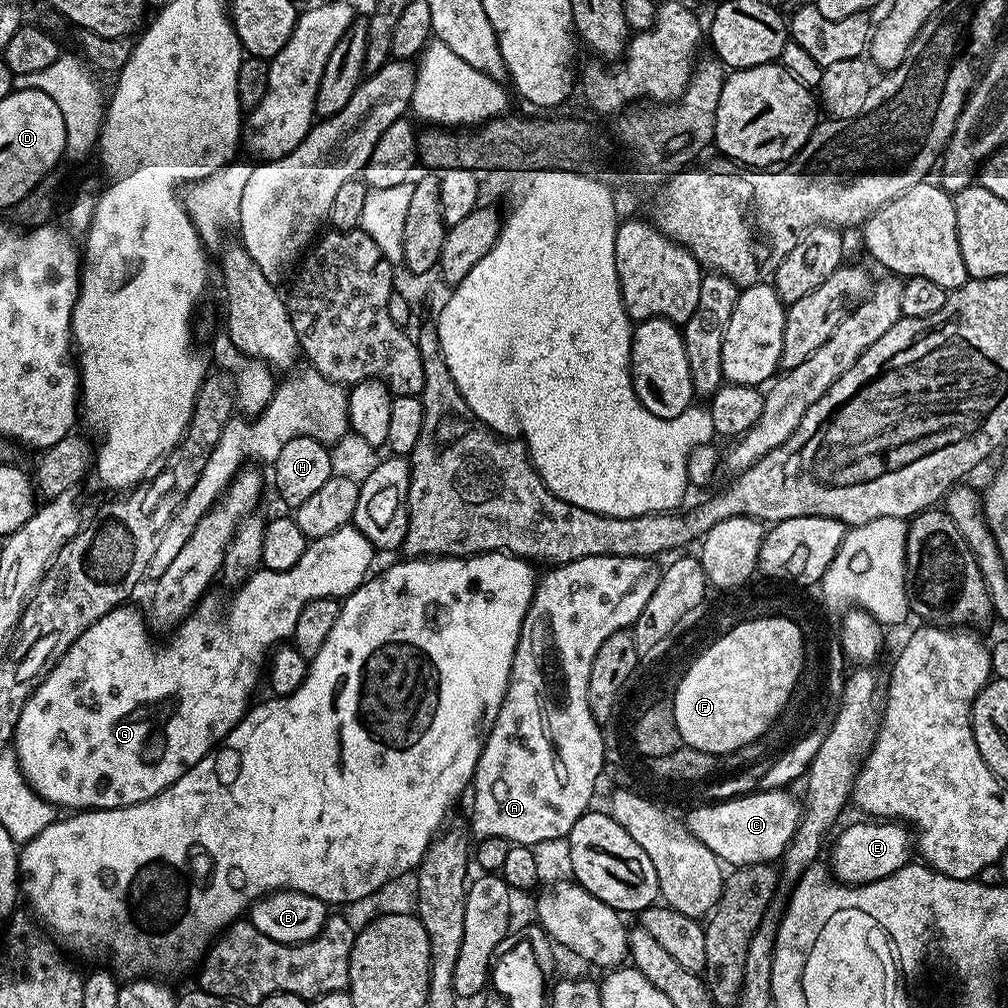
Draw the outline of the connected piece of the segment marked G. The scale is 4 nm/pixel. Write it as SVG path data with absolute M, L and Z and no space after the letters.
M351 523L343 524L341 528L334 530L334 534L326 534L317 540L309 540L302 558L298 558L298 562L294 562L290 570L270 570L263 566L257 568L243 584L233 591L236 593L233 594L232 601L225 608L212 597L212 594L205 595L204 599L189 612L186 619L167 637L169 640L161 648L148 637L150 628L146 623L145 613L141 609L140 612L136 608L128 608L129 606L110 609L60 655L60 659L44 673L44 679L32 691L26 706L22 706L22 714L18 718L14 737L14 751L26 782L43 800L50 801L60 810L63 808L68 808L64 810L125 808L131 804L146 802L154 798L159 792L166 790L174 782L178 782L178 778L182 778L186 770L190 770L206 753L223 742L230 734L232 727L243 718L244 713L253 703L252 691L255 690L256 683L259 680L261 683L266 657L277 645L291 637L294 626L298 626L298 614L302 614L304 607L318 598L340 600L349 596L354 590L358 590L358 586L363 584L373 571L372 555L374 555L374 549L369 540Z

